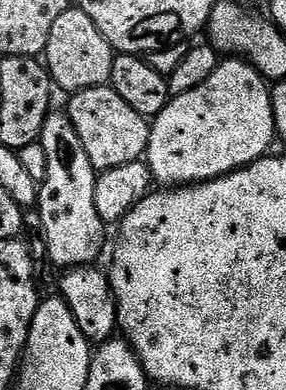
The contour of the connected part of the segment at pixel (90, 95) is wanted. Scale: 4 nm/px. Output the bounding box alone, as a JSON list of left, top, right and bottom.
[69,86,151,171]

